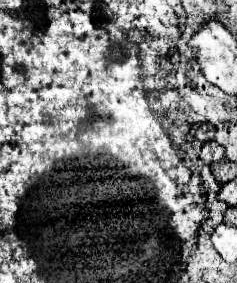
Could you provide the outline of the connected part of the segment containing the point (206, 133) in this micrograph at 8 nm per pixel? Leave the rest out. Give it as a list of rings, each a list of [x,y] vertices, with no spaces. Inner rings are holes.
[[[210,123],[194,125],[194,137],[196,137],[196,141],[198,141],[198,153],[200,153],[200,147],[202,147],[206,141],[214,139],[214,133],[216,133],[216,129],[214,129]]]

